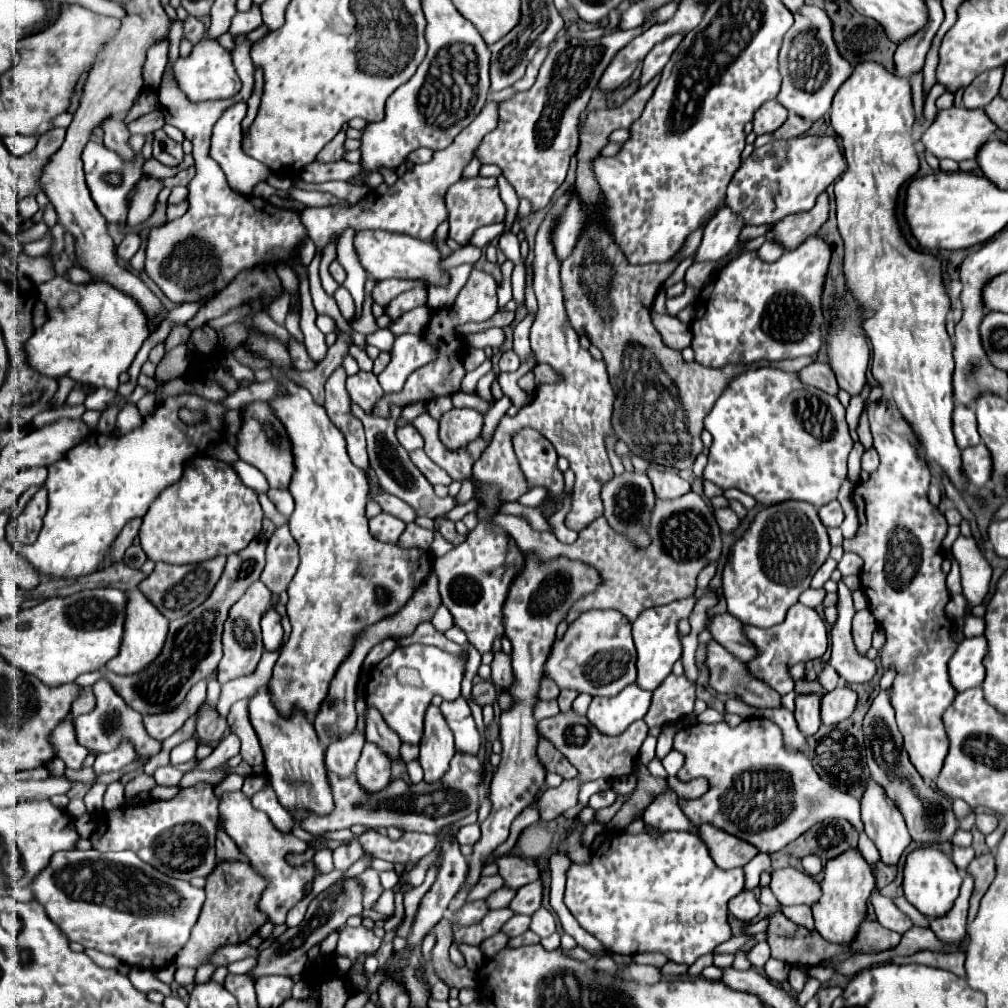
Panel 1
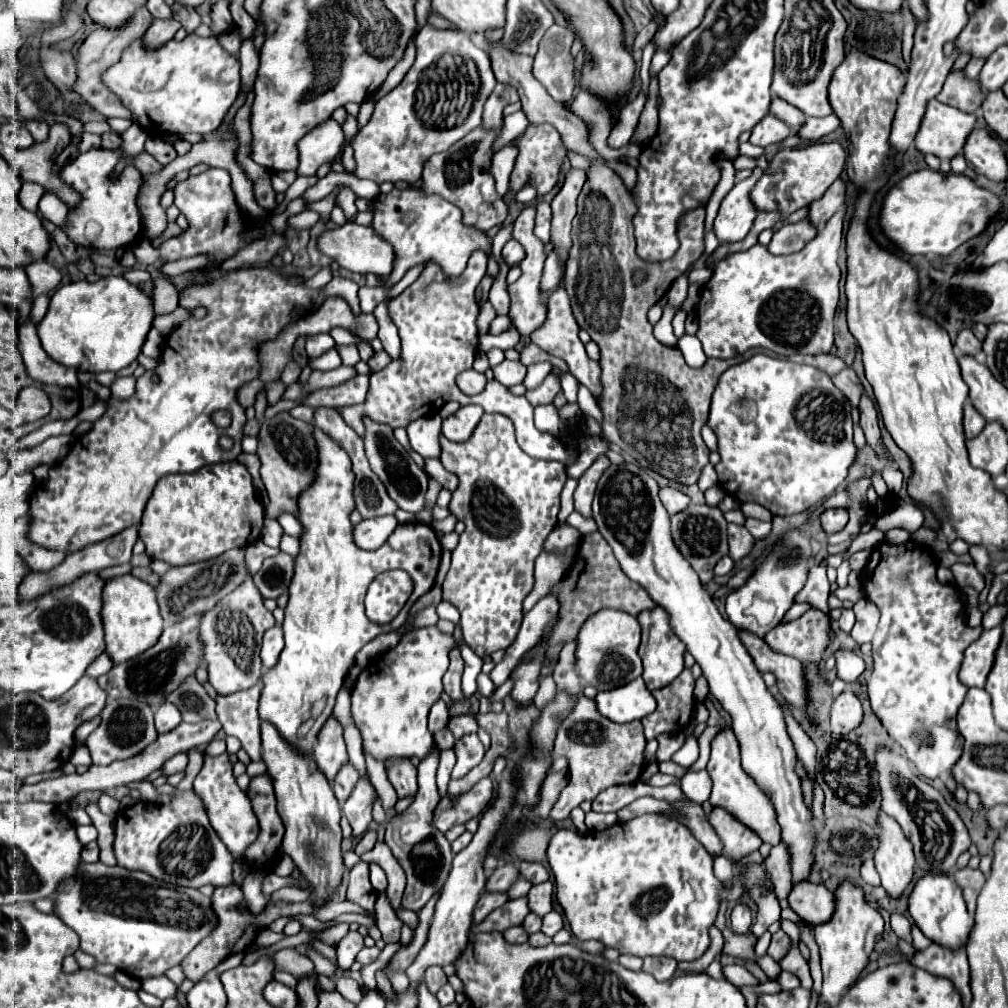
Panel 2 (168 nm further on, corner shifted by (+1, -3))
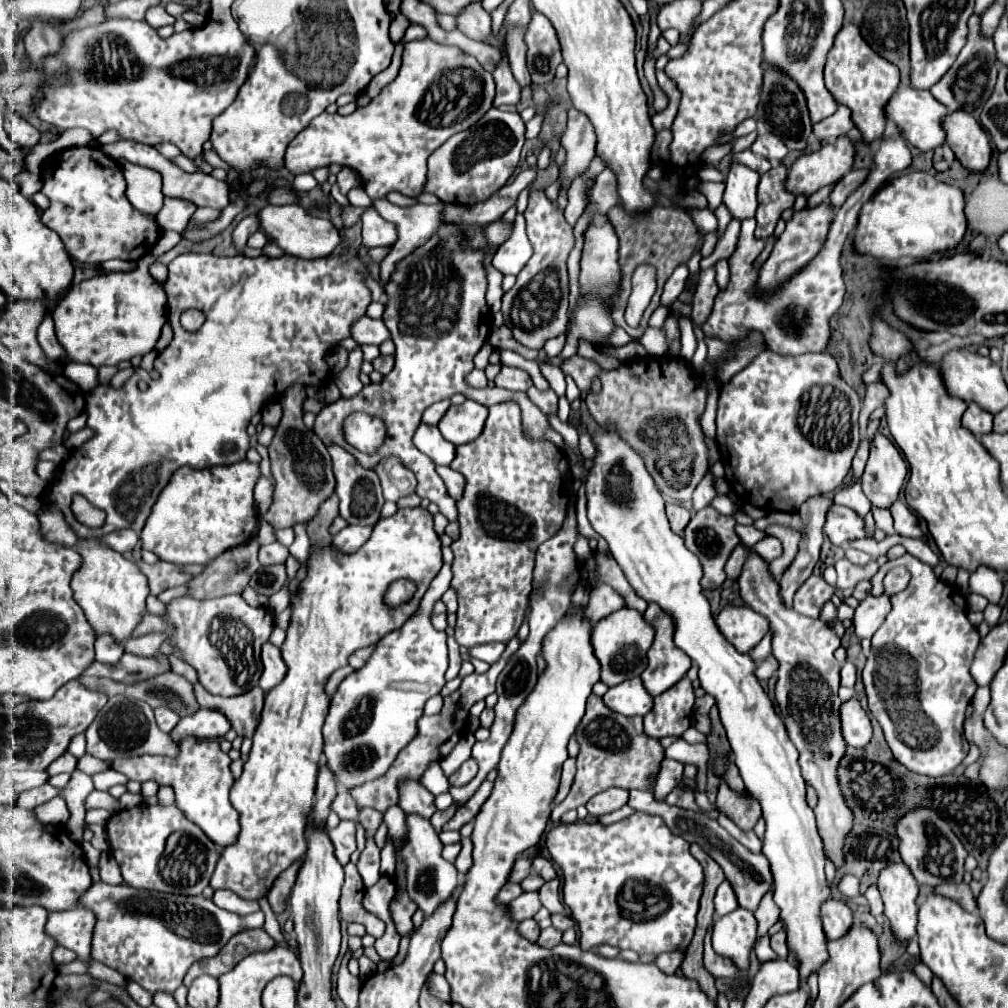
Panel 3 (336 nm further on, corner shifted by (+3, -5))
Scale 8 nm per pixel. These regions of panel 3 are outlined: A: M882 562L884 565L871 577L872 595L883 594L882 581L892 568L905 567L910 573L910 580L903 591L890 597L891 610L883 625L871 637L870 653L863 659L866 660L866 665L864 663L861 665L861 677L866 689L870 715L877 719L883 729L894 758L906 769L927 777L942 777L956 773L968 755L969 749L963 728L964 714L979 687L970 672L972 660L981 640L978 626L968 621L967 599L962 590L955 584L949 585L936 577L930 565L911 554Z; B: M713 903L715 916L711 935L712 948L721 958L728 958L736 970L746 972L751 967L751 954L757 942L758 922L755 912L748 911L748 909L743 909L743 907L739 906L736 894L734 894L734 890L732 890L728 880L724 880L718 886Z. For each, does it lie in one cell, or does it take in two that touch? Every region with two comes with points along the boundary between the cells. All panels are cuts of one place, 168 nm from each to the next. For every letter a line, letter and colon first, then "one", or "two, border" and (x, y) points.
A: one
B: two, border (738, 905), (733, 910), (714, 919)

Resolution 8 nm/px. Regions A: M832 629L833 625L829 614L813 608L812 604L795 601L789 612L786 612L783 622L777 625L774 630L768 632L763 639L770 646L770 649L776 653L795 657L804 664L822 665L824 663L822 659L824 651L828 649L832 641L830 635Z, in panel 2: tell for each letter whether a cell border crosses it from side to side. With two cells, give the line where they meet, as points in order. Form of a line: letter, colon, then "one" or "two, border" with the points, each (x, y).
A: two, border (813, 608), (806, 610), (793, 619), (783, 622)

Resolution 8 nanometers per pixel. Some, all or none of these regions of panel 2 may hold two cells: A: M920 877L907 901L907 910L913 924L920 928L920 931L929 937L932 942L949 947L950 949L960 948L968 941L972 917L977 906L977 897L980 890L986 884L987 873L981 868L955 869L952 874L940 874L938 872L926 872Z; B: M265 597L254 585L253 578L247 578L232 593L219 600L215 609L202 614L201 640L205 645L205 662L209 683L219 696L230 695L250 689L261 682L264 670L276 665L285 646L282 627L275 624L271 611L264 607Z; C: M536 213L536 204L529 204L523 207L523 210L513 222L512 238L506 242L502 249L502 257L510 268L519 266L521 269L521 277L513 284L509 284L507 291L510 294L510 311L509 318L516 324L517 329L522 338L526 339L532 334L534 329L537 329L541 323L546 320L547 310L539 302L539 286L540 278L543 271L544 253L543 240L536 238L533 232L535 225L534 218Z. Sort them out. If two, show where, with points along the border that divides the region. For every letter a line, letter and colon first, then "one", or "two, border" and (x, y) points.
A: two, border (952, 874), (953, 880), (961, 889), (966, 910), (969, 914)
B: two, border (275, 624), (262, 636), (259, 655), (264, 669)
C: two, border (511, 239), (513, 238), (524, 251), (519, 265)

